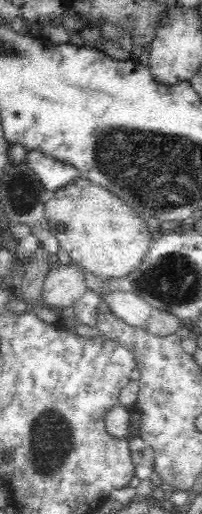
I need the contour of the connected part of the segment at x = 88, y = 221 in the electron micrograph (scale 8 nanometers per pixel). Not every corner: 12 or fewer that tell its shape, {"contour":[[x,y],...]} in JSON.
{"contour":[[80,176],[46,202],[74,264],[132,274],[152,246],[146,220]]}

